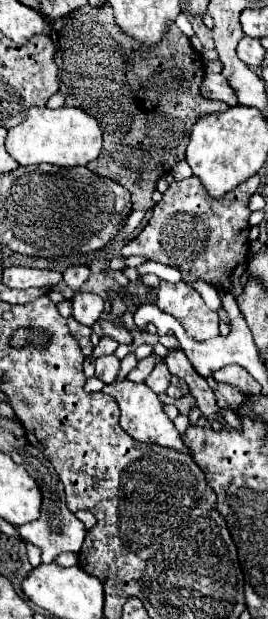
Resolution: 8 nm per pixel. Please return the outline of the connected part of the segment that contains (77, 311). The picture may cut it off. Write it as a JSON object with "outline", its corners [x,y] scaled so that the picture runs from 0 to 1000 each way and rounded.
{"outline":[[[280,472],[265,488],[280,514],[317,527],[347,527],[369,517],[392,494],[392,485],[369,475],[317,475],[317,472]]]}

